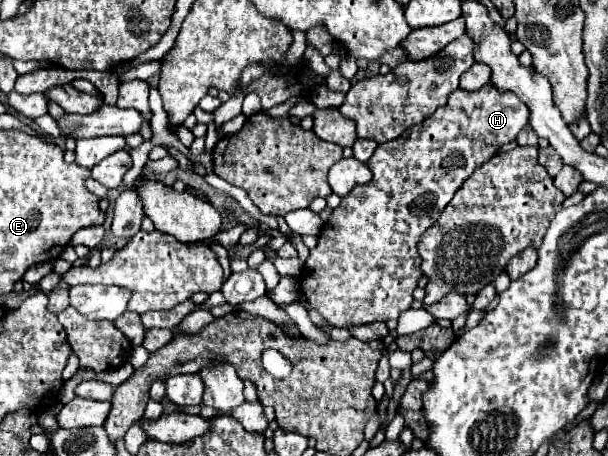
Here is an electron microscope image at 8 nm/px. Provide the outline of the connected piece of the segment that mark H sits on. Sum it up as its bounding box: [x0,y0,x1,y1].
[299,85,527,327]

